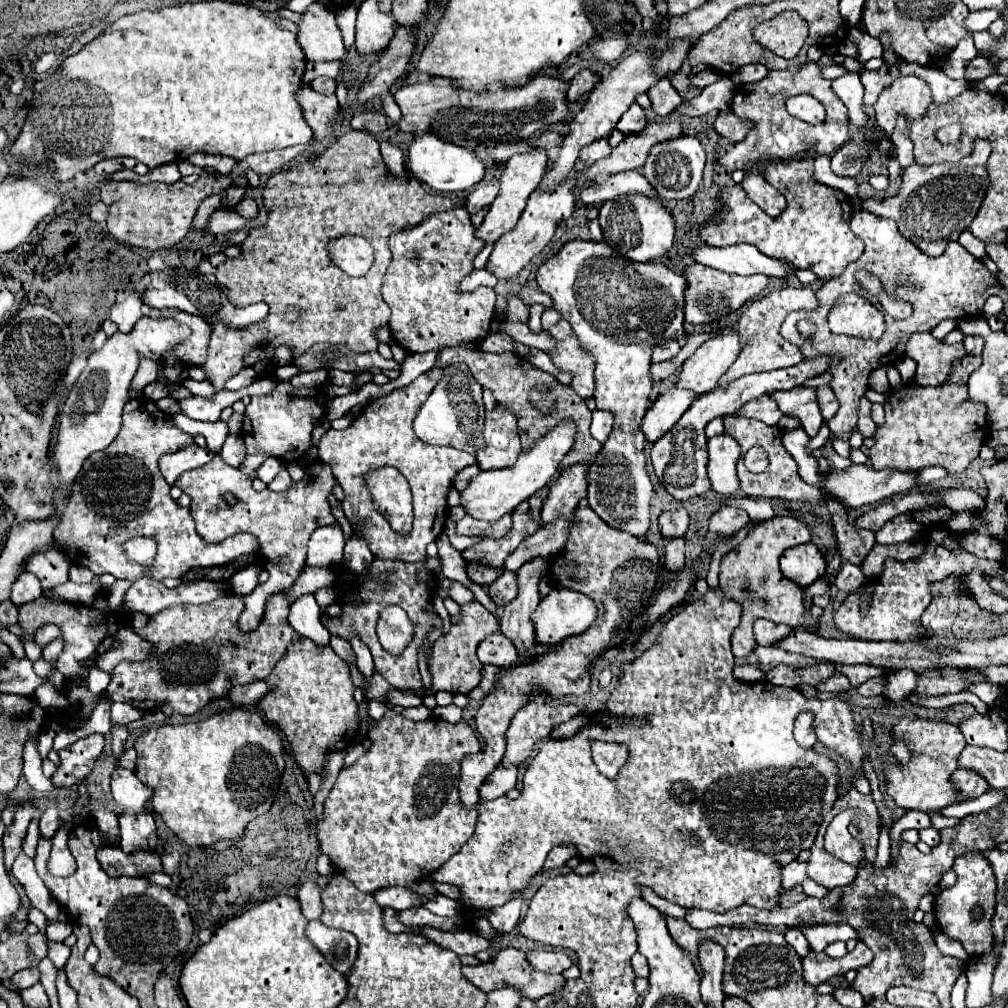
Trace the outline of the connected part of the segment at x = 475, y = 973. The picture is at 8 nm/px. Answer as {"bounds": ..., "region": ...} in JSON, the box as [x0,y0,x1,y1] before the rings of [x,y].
{"bounds":[461,949,565,1001],"region":[[[503,949],[503,951],[497,953],[497,957],[489,959],[487,963],[481,963],[477,967],[463,965],[461,969],[463,969],[463,977],[467,981],[471,981],[475,987],[479,987],[481,991],[485,991],[485,993],[489,993],[493,989],[499,989],[499,987],[515,985],[515,987],[523,987],[525,997],[535,999],[535,1001],[539,1001],[545,995],[561,991],[563,985],[565,985],[565,977],[563,975],[549,975],[549,973],[543,973],[543,971],[537,971],[535,967],[531,967],[529,961],[525,959],[525,953],[519,951],[519,949]]]}

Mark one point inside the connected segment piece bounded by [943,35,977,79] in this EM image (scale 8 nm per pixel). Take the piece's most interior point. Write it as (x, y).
(954, 67)

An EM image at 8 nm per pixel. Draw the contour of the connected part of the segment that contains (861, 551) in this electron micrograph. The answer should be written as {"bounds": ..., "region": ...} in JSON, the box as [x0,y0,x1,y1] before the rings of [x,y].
{"bounds":[825,497,875,565],"region":[[[827,497],[825,505],[833,517],[835,535],[839,541],[839,557],[843,557],[843,561],[861,565],[875,545],[875,533],[855,531],[855,527],[847,523],[847,507],[835,497]]]}

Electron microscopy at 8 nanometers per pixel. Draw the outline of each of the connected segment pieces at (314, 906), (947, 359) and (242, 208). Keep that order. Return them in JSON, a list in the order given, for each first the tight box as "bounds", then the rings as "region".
[{"bounds":[299,873,323,919],"region":[[[311,873],[311,877],[301,885],[299,889],[299,903],[301,911],[307,919],[319,919],[323,915],[323,901],[321,901],[321,889],[317,885],[319,873]]]},{"bounds":[905,333,965,387],"region":[[[915,333],[909,337],[905,354],[917,361],[915,383],[925,383],[925,387],[943,385],[953,373],[953,361],[965,355],[961,343],[947,345],[935,339],[931,333]]]},{"bounds":[235,197,259,219],"region":[[[251,197],[241,199],[241,203],[235,205],[235,211],[237,211],[239,215],[243,215],[245,219],[255,219],[255,217],[259,215],[259,207],[257,207],[255,199],[251,199]]]}]

